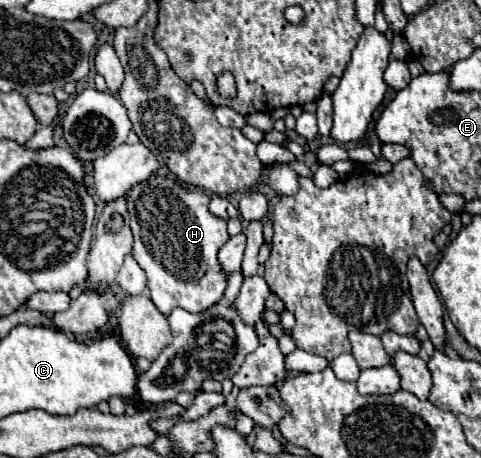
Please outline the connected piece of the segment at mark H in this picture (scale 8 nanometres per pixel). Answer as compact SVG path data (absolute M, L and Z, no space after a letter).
M151 176L149 180L133 186L127 192L125 200L127 200L127 214L129 214L133 238L135 238L133 258L147 274L147 288L159 312L167 316L175 306L189 312L203 312L211 308L215 302L219 302L223 298L229 278L223 266L219 264L217 252L229 240L229 234L227 234L227 220L211 214L209 194L201 188L185 188L171 176Z

